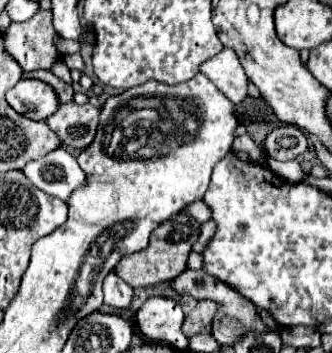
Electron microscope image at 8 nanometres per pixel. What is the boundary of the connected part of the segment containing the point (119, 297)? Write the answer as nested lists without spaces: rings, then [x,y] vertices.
[[[115,272],[107,274],[103,282],[103,294],[105,294],[105,304],[117,312],[129,310],[129,306],[133,304],[133,288],[121,282],[121,278]]]

